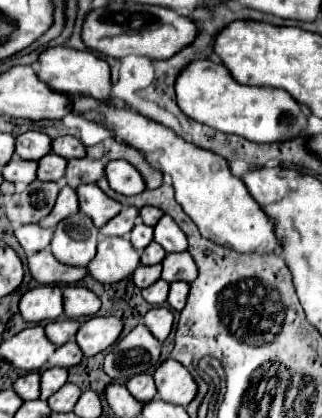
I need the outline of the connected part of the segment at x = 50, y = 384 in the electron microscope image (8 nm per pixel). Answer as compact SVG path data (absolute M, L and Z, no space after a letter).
M47 368L41 372L41 400L47 400L67 382L67 368Z

